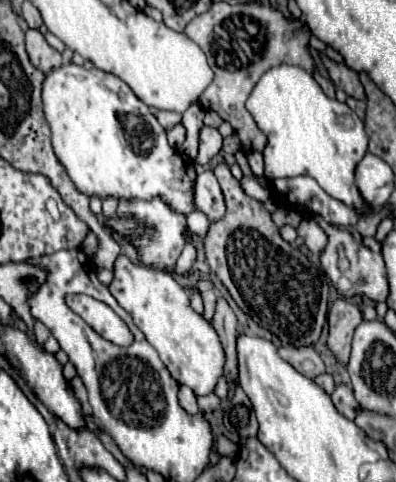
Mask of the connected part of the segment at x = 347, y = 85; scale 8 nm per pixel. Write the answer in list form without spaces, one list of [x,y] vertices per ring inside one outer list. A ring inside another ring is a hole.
[[[320,53],[320,59],[324,63],[324,67],[328,69],[328,75],[332,79],[332,83],[336,87],[340,87],[346,95],[352,95],[356,99],[364,99],[364,89],[362,89],[362,83],[358,81],[358,73],[348,69],[346,65],[338,65],[336,61],[328,59],[326,53]]]

